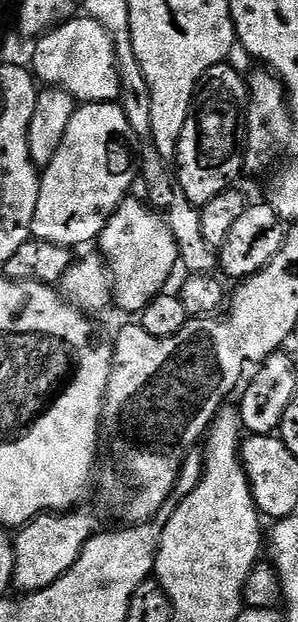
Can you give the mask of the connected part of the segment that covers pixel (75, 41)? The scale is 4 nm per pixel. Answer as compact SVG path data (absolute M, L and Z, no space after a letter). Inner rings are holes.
M73 18L55 25L35 41L31 71L41 85L61 88L85 104L116 102L120 98L120 79L112 39L97 20Z

